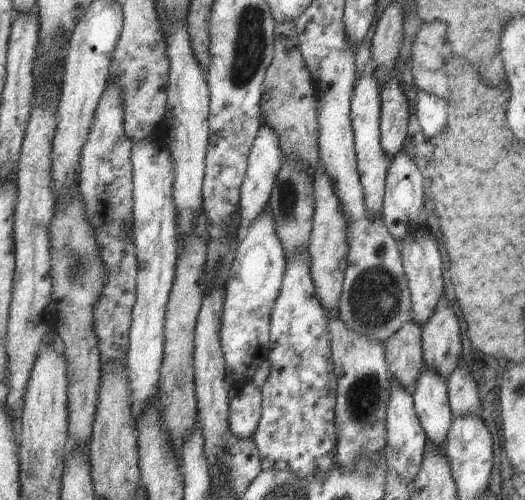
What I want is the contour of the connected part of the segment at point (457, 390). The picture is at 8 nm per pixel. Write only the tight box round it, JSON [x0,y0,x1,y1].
[445,363,480,417]

